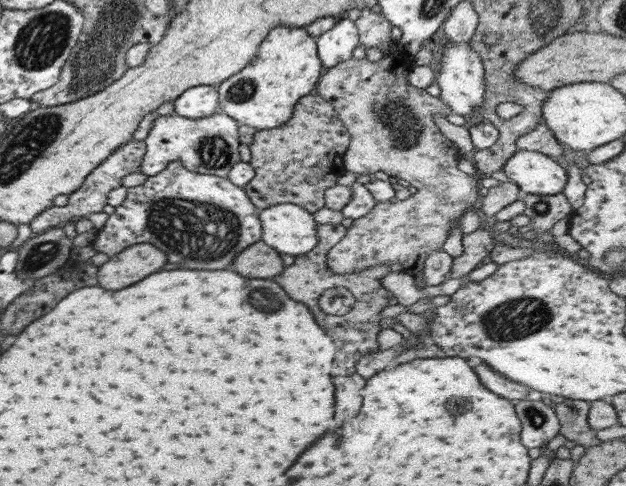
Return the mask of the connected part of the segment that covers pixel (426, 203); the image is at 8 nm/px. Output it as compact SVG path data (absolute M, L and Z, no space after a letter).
M396 46L377 62L364 59L347 59L334 67L324 69L318 77L313 92L325 99L334 108L337 118L349 135L349 144L341 157L345 171L356 174L370 174L383 171L395 178L410 181L418 191L395 203L375 202L370 212L352 221L345 229L345 235L326 254L325 264L330 272L338 275L358 274L371 265L401 263L401 273L412 276L415 287L423 287L422 263L432 251L441 249L448 238L448 231L457 225L464 210L468 210L478 197L479 182L473 176L457 168L456 148L438 130L432 120L432 113L446 117L450 111L437 97L430 96L424 89L408 84L405 72L413 64L413 56Z

